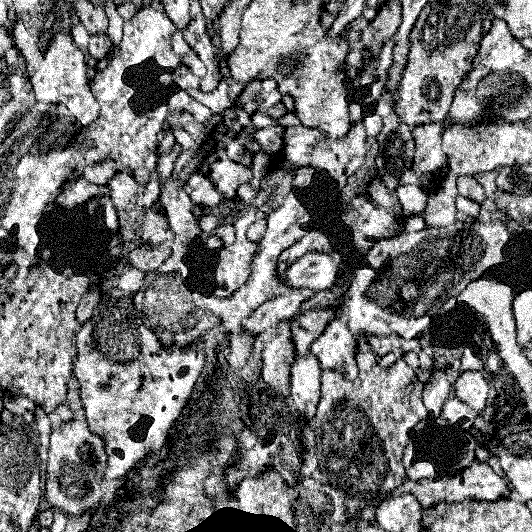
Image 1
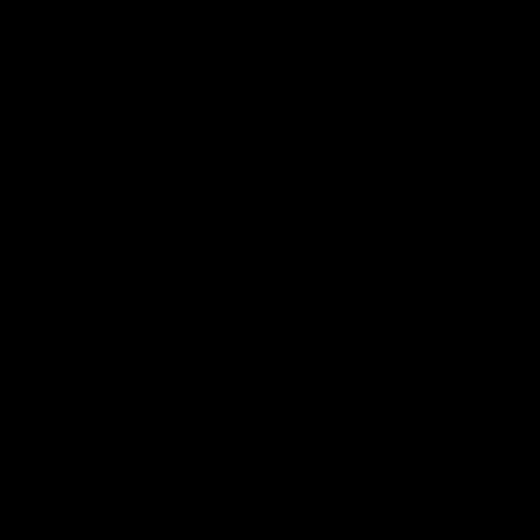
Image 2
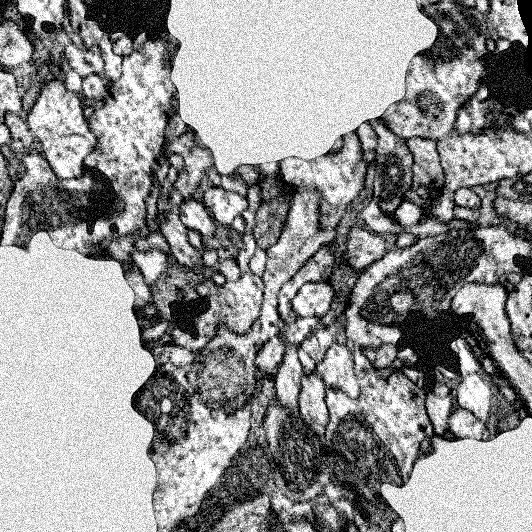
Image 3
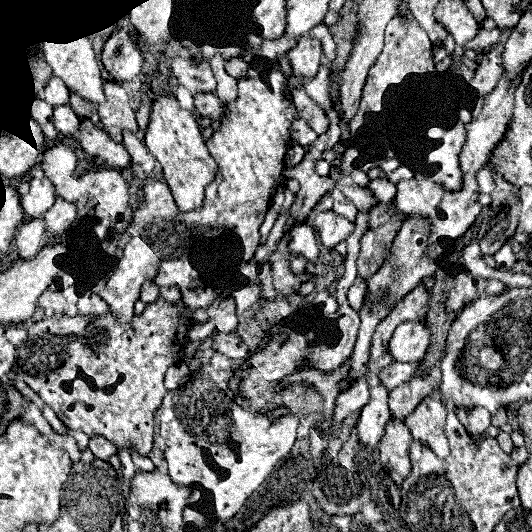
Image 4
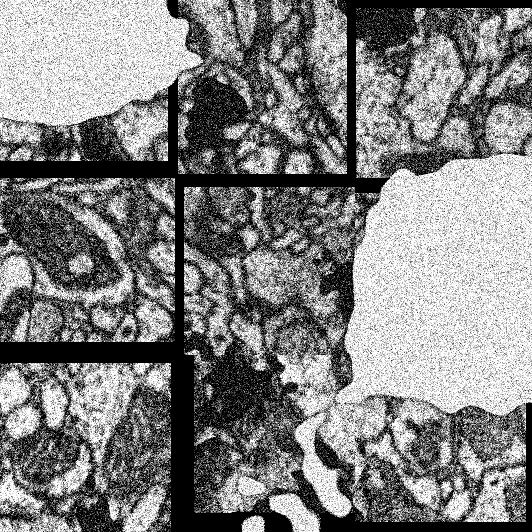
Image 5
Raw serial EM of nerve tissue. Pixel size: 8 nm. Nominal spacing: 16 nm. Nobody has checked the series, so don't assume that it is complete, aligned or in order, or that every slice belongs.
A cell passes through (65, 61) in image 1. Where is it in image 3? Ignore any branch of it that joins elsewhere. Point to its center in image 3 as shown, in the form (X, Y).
(57, 121)

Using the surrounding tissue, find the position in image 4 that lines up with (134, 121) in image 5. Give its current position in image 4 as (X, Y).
(458, 206)

